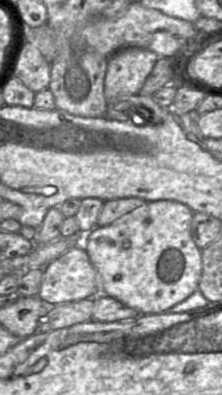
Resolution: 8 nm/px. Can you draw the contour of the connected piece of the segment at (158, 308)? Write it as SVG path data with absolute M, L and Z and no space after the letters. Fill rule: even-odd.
M173 200L146 202L107 226L96 226L84 236L83 248L100 279L100 293L119 300L138 314L160 314L198 290L202 272L201 249L191 237L194 212Z

